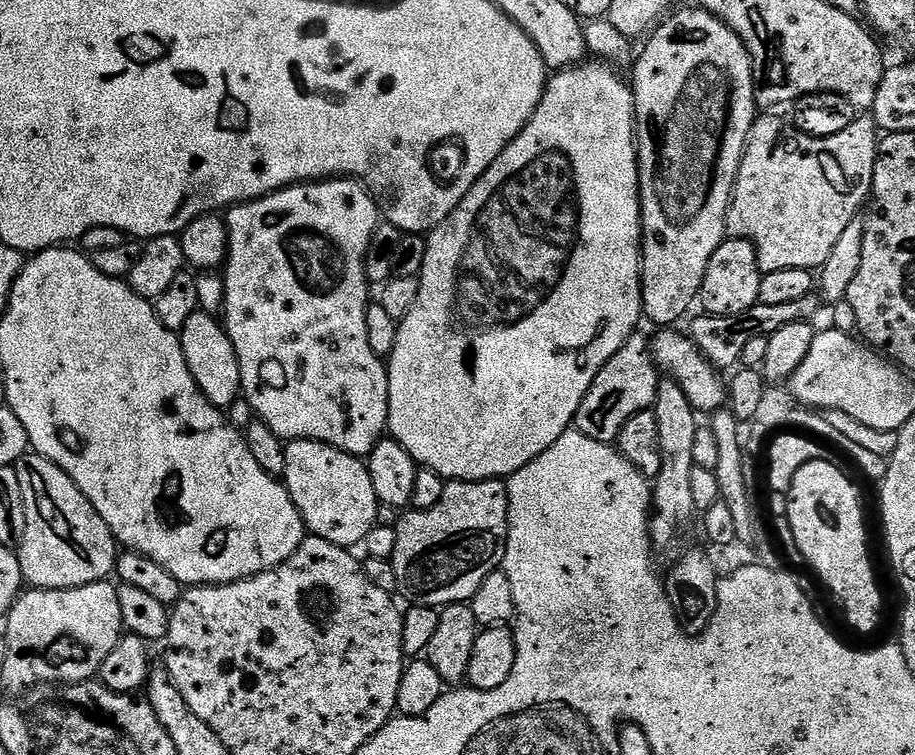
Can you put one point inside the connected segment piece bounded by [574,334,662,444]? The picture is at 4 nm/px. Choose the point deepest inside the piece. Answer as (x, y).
(627, 385)

